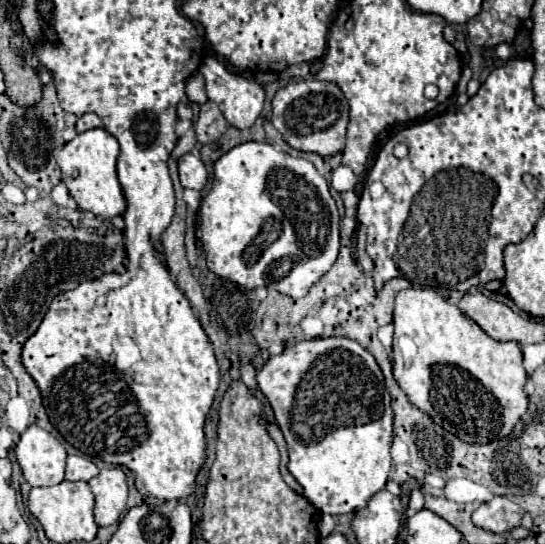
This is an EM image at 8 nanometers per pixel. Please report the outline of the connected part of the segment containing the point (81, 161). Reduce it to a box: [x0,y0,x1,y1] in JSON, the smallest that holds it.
[57,127,125,219]

